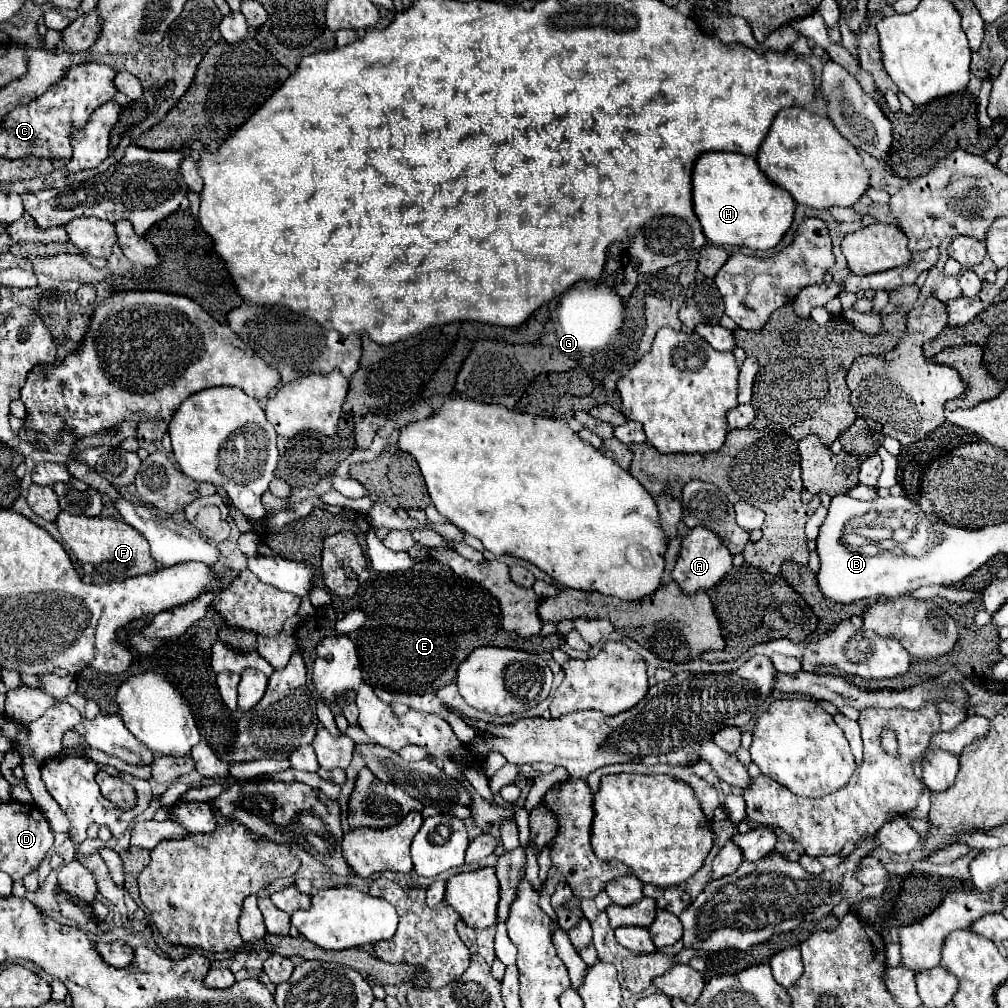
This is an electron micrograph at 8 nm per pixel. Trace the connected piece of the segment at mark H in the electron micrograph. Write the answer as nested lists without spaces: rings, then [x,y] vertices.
[[[702,152],[692,170],[692,202],[704,236],[718,246],[746,246],[750,250],[774,248],[794,218],[796,202],[774,186],[752,156],[734,152]]]

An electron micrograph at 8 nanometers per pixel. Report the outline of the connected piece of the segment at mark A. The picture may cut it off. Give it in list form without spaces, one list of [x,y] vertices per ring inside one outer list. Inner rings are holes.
[[[694,528],[688,530],[688,534],[682,538],[682,548],[676,566],[672,570],[672,578],[678,582],[680,590],[686,596],[692,596],[700,590],[710,590],[712,586],[716,586],[730,572],[730,568],[732,568],[732,554],[718,540],[718,536],[714,536],[714,532],[706,528]]]

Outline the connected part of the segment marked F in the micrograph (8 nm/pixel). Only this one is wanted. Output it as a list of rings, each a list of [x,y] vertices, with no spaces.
[[[60,512],[56,518],[58,530],[62,540],[70,546],[74,552],[78,564],[82,568],[98,568],[102,566],[102,584],[110,584],[114,580],[124,580],[138,574],[148,574],[154,568],[154,560],[150,560],[150,550],[144,540],[144,536],[138,534],[136,528],[130,528],[130,524],[112,520],[112,518],[86,518],[86,516],[74,516],[68,512]]]

